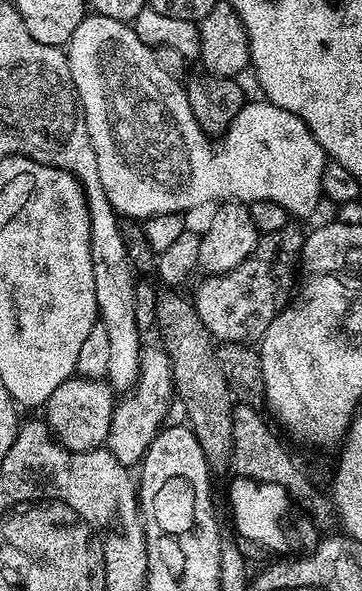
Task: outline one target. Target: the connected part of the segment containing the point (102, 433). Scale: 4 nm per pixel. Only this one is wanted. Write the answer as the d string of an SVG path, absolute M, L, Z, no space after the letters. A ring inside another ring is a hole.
M72 378L61 382L61 386L57 386L53 394L49 394L45 403L45 419L55 439L70 452L91 452L94 448L106 445L116 403L117 393L106 379Z

